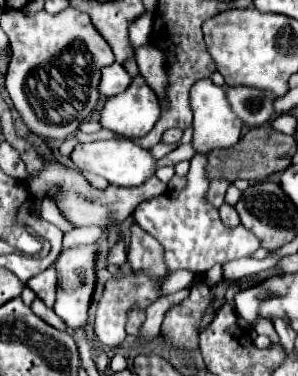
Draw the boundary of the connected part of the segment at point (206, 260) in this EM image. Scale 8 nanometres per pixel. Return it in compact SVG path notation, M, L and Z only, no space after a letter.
M197 154L197 172L193 172L193 184L189 182L181 192L167 190L165 196L157 196L151 200L141 202L133 218L141 224L141 228L151 234L159 244L165 248L165 262L169 266L169 272L187 268L195 274L207 272L215 264L223 264L235 258L245 258L253 254L259 248L259 240L255 234L251 234L241 224L237 228L227 228L215 206L207 204L207 156Z

